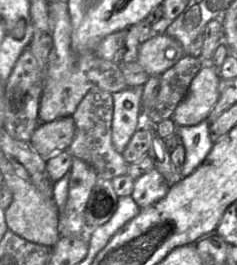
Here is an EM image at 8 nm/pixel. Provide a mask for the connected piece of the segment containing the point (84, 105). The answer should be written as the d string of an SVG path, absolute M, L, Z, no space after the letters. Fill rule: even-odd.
M91 89L78 105L72 118L75 122L75 136L67 149L73 157L79 158L91 166L98 177L112 180L127 175L129 164L122 153L119 153L112 142L112 118L114 101L112 93L99 89Z

